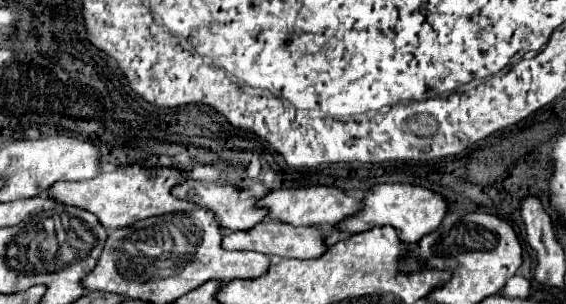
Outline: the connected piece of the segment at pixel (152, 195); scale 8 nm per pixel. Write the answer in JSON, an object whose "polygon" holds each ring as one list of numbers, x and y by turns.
{"polygon":[[135,163,131,167,117,169,113,173,101,173,87,181,77,181,77,183,59,181,47,191,47,195,55,203,63,203,63,205,71,205,71,207,87,209,89,213,95,213,99,217,99,223,107,229,119,229,119,227,127,227,127,225,135,223,139,219,193,209,195,205,171,195,171,185,177,185,181,181,183,181,183,173,179,169,163,167,163,165,149,167,149,165]]}

